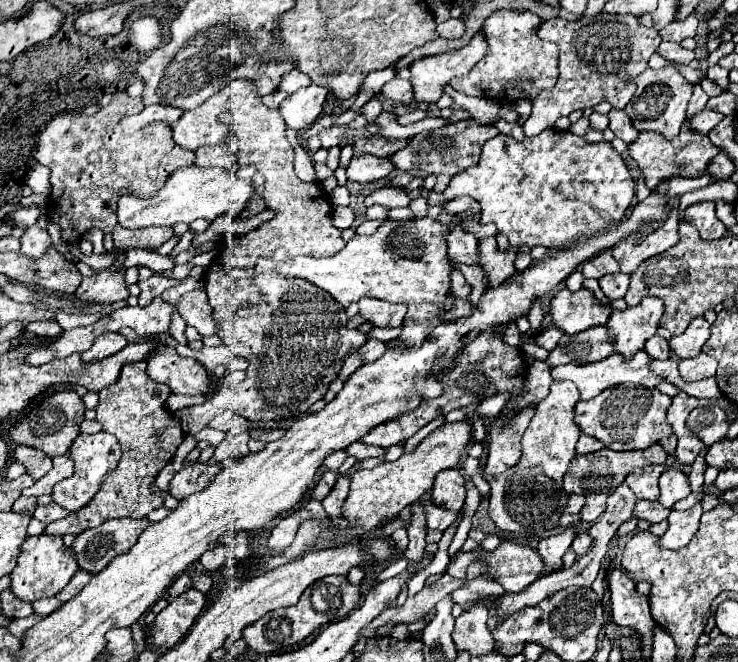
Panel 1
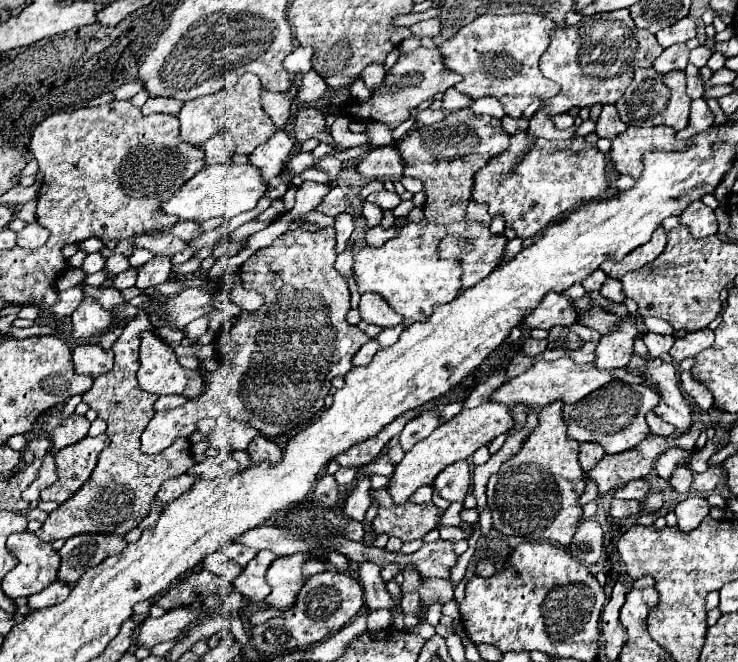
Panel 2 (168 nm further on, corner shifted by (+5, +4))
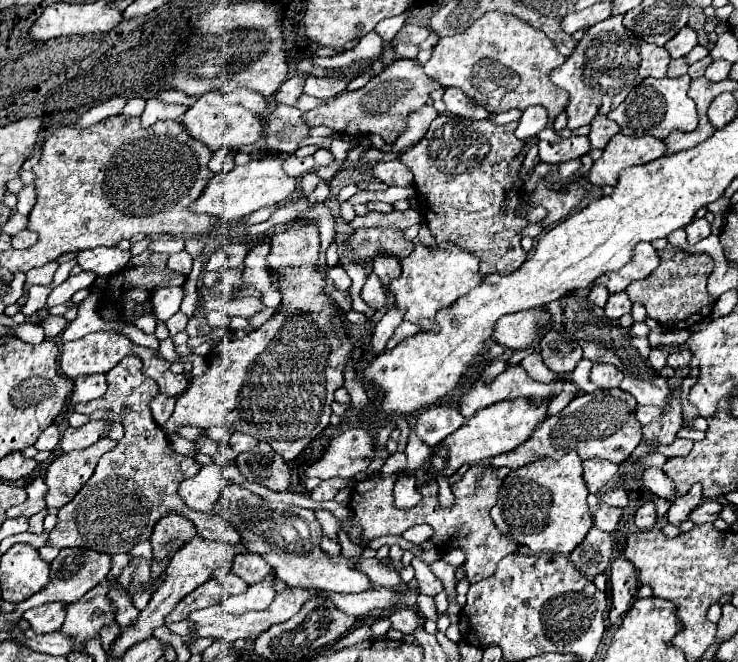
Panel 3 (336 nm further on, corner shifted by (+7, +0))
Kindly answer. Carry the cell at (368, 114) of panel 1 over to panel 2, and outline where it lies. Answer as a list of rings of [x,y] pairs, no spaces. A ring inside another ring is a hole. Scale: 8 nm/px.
[[[360,79],[350,85],[350,95],[352,95],[352,99],[358,101],[358,103],[364,103],[364,101],[368,101],[368,97],[372,97],[372,93],[366,89],[366,85],[364,85]]]

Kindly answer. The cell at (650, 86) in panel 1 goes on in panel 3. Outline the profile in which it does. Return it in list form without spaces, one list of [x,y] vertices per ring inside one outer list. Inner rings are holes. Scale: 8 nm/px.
[[[682,75],[676,79],[654,79],[648,77],[644,79],[634,91],[628,93],[628,97],[608,113],[612,121],[620,125],[620,131],[630,137],[644,137],[652,135],[658,139],[664,139],[670,131],[694,131],[698,125],[698,115],[694,101],[688,97],[688,87],[690,87],[690,77]]]

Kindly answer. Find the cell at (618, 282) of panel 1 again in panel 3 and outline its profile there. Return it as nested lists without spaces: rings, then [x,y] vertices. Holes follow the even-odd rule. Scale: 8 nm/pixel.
[[[622,291],[622,293],[614,293],[614,295],[610,295],[610,299],[608,299],[608,303],[606,303],[606,309],[604,309],[604,313],[606,313],[606,317],[610,317],[610,319],[620,319],[622,315],[626,315],[626,313],[630,313],[632,311],[632,301],[628,299],[628,295]]]

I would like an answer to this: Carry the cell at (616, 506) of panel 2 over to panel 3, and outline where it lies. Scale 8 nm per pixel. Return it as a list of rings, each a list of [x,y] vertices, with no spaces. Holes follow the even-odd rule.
[[[598,505],[594,511],[592,511],[592,519],[594,519],[594,525],[602,531],[614,531],[614,527],[618,525],[620,521],[620,515],[622,515],[622,509],[616,509],[616,507],[606,507],[606,505]]]

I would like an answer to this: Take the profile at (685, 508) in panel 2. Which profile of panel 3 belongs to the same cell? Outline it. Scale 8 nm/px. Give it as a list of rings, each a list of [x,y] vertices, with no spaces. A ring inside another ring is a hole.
[[[706,499],[706,501],[702,501],[702,503],[692,511],[690,521],[694,521],[696,525],[702,525],[702,523],[714,523],[714,521],[718,519],[720,511],[722,511],[722,505],[720,505],[718,501]]]

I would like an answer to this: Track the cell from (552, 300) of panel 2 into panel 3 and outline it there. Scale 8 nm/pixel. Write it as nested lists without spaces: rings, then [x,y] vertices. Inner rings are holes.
[[[530,309],[530,311],[504,315],[494,323],[492,341],[512,351],[526,349],[534,339],[546,333],[546,329],[550,327],[548,321],[550,321],[550,313],[542,309]]]

